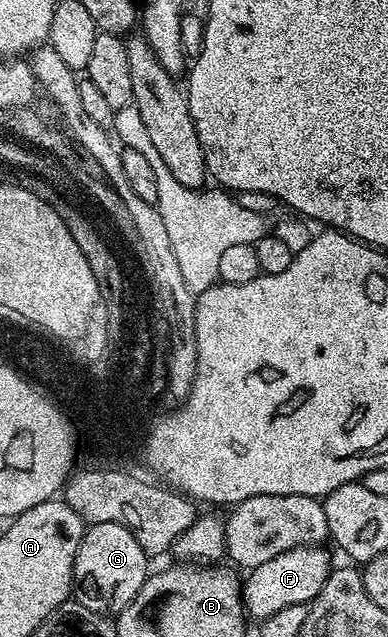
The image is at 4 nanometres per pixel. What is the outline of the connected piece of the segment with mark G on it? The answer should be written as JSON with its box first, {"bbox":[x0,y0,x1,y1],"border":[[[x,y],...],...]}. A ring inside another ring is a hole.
{"bbox":[73,524,149,615],"border":[[[90,524],[83,531],[83,539],[77,548],[73,564],[74,601],[81,603],[93,612],[106,615],[107,610],[122,612],[124,608],[141,592],[149,573],[149,555],[137,544],[137,536],[121,524]]]}

